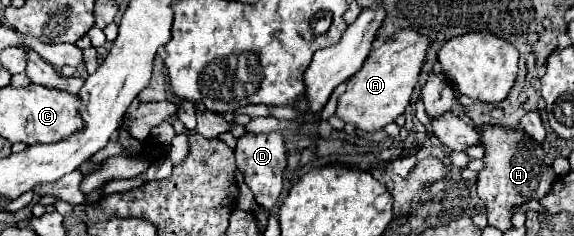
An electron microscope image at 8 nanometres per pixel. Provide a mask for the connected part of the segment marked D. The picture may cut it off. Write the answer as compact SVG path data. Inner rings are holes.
M270 132L270 134L244 134L238 138L236 144L236 166L244 174L246 186L252 190L254 200L258 206L272 210L278 204L278 196L282 192L282 174L286 168L286 148L280 132Z

